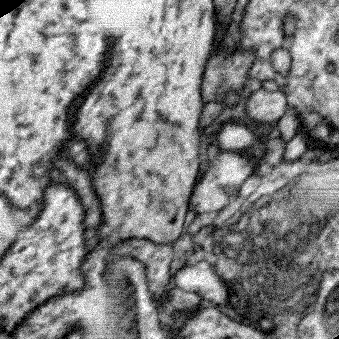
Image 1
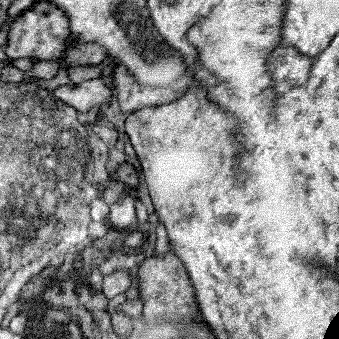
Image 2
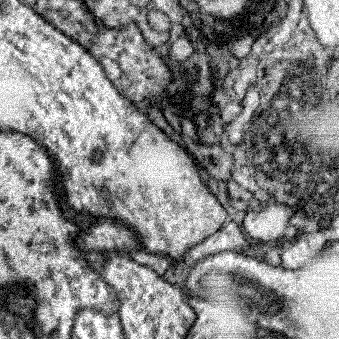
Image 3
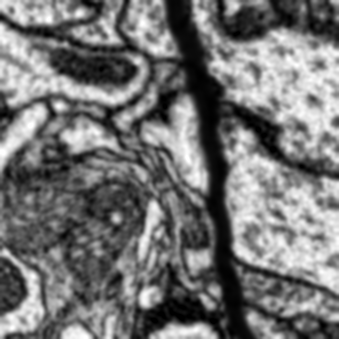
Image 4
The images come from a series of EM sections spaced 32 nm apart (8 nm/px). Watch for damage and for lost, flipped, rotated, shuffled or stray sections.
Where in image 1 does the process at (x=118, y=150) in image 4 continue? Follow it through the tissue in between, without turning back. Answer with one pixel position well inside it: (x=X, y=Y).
(x=200, y=278)

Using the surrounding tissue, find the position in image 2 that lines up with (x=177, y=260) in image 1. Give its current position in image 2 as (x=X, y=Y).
(x=111, y=102)

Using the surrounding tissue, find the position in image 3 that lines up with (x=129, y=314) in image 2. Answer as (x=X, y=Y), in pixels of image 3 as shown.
(x=154, y=32)

